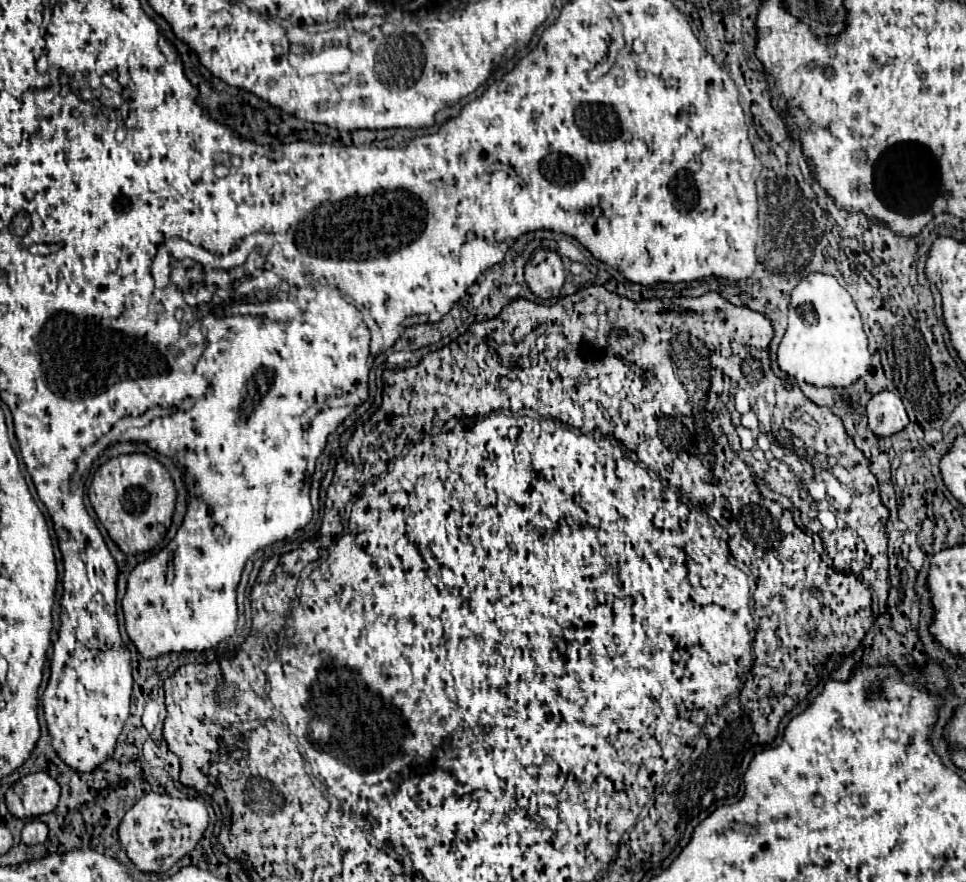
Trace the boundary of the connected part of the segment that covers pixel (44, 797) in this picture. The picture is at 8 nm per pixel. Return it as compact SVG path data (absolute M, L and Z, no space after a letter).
M31 773L7 789L5 801L11 815L37 817L57 807L59 793L61 787L51 775Z

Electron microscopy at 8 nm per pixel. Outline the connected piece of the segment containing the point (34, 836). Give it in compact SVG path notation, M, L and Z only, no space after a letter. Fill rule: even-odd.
M31 819L31 821L27 821L25 827L23 827L21 841L23 841L25 845L37 845L37 843L43 843L43 841L47 839L47 833L49 833L49 829L47 829L47 825L45 825L43 821Z

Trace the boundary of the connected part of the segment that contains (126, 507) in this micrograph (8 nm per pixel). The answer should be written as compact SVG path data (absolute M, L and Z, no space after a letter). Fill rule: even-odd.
M127 453L103 463L89 487L89 501L109 537L123 553L135 555L163 541L175 511L177 489L169 471L147 453Z

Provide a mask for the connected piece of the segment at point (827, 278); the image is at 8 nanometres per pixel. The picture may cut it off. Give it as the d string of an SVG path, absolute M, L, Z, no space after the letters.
M813 273L799 281L791 293L789 325L777 349L781 371L815 387L849 387L867 371L871 355L859 311L851 295L833 275Z

